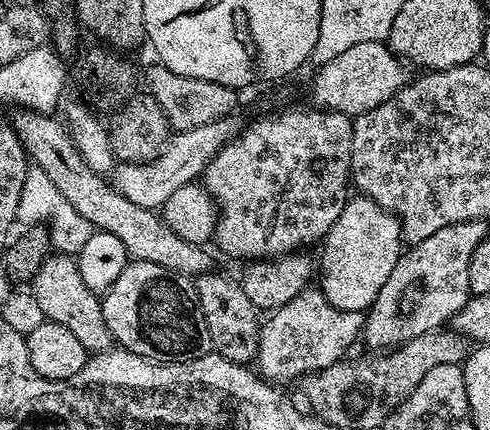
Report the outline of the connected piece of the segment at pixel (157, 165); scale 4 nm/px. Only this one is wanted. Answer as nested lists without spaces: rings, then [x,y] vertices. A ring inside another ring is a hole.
[[[234,116],[222,117],[213,123],[205,123],[205,127],[193,127],[176,132],[151,161],[120,164],[120,169],[114,170],[115,190],[125,195],[129,203],[137,203],[137,207],[158,210],[177,188],[185,187],[202,178],[203,168],[210,163],[213,155],[217,155],[221,147],[225,147],[236,137],[235,120]]]

